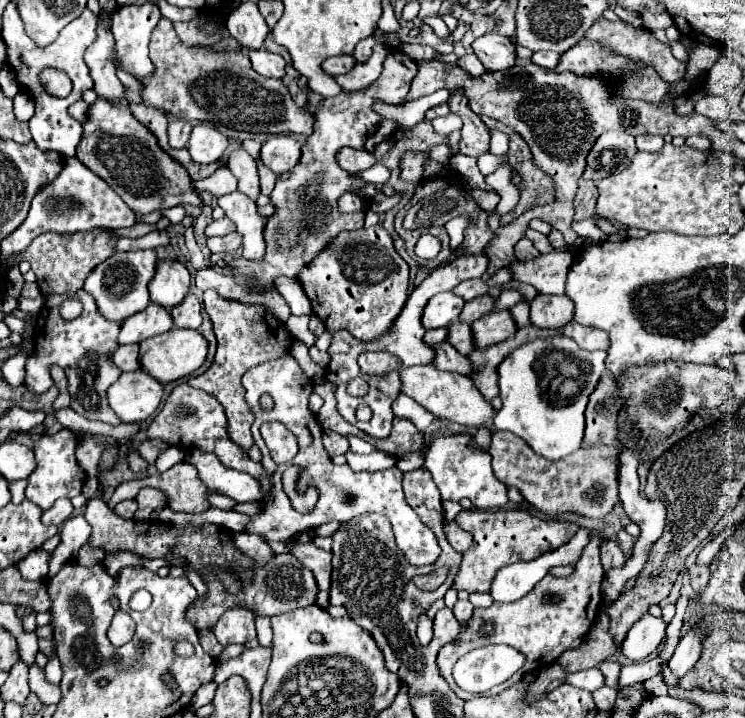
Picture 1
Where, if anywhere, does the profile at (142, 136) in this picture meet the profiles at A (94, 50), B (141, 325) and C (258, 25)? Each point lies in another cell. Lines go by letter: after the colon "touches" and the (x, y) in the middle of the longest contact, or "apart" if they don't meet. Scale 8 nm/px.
A: touches (110, 100)
B: apart
C: apart

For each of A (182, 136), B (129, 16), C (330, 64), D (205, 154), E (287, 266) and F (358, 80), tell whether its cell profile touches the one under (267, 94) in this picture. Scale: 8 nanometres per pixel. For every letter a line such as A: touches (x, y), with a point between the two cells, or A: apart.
A: touches (182, 119)
B: touches (149, 51)
C: apart
D: touches (204, 121)
E: touches (312, 117)
F: apart

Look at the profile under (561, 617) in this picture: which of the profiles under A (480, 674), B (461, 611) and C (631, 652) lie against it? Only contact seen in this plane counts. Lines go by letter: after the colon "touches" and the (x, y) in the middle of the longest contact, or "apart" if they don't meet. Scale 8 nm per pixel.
A: touches (481, 647)
B: touches (470, 617)
C: apart

